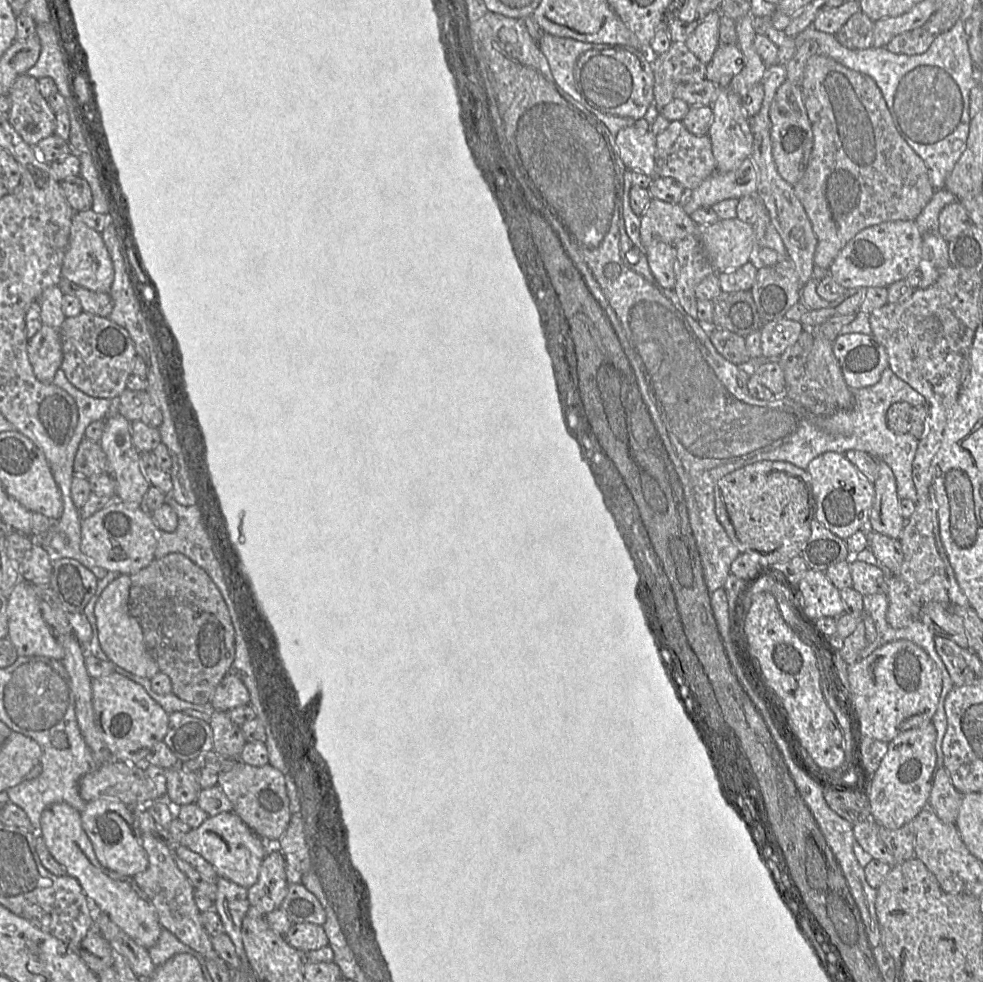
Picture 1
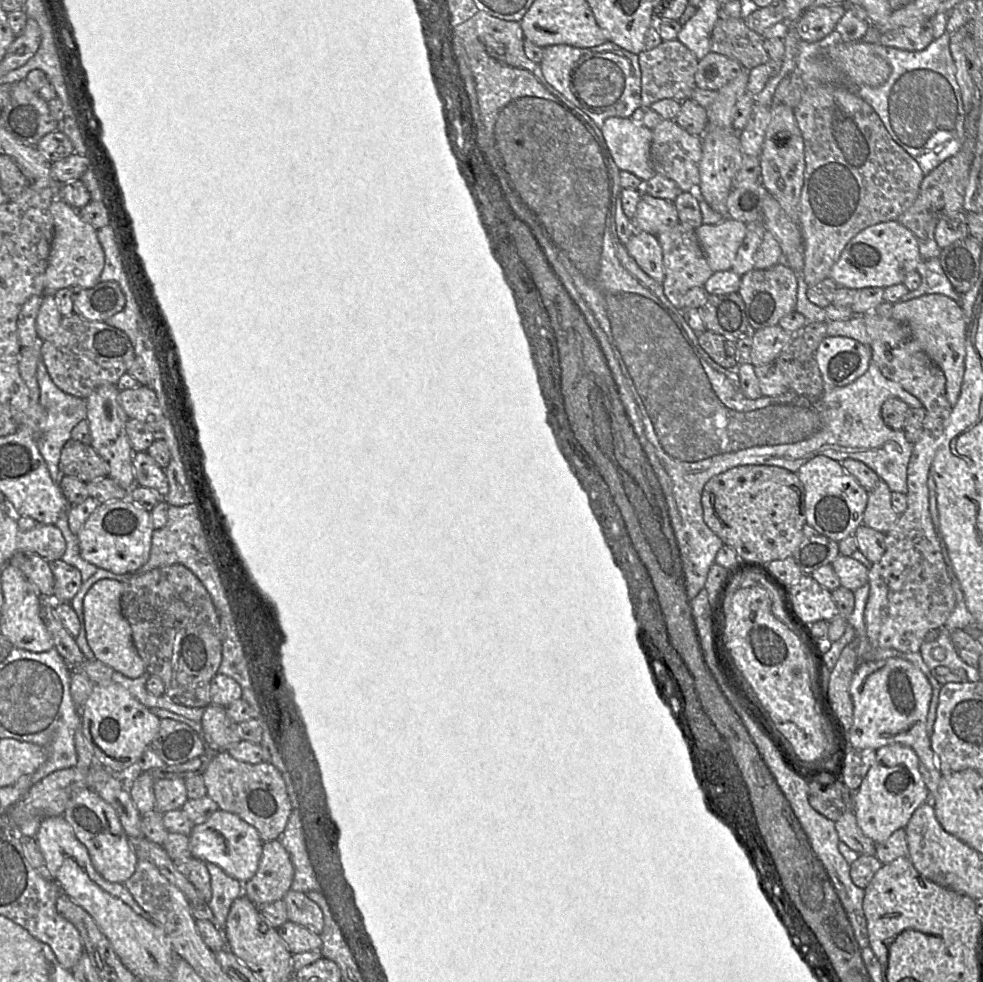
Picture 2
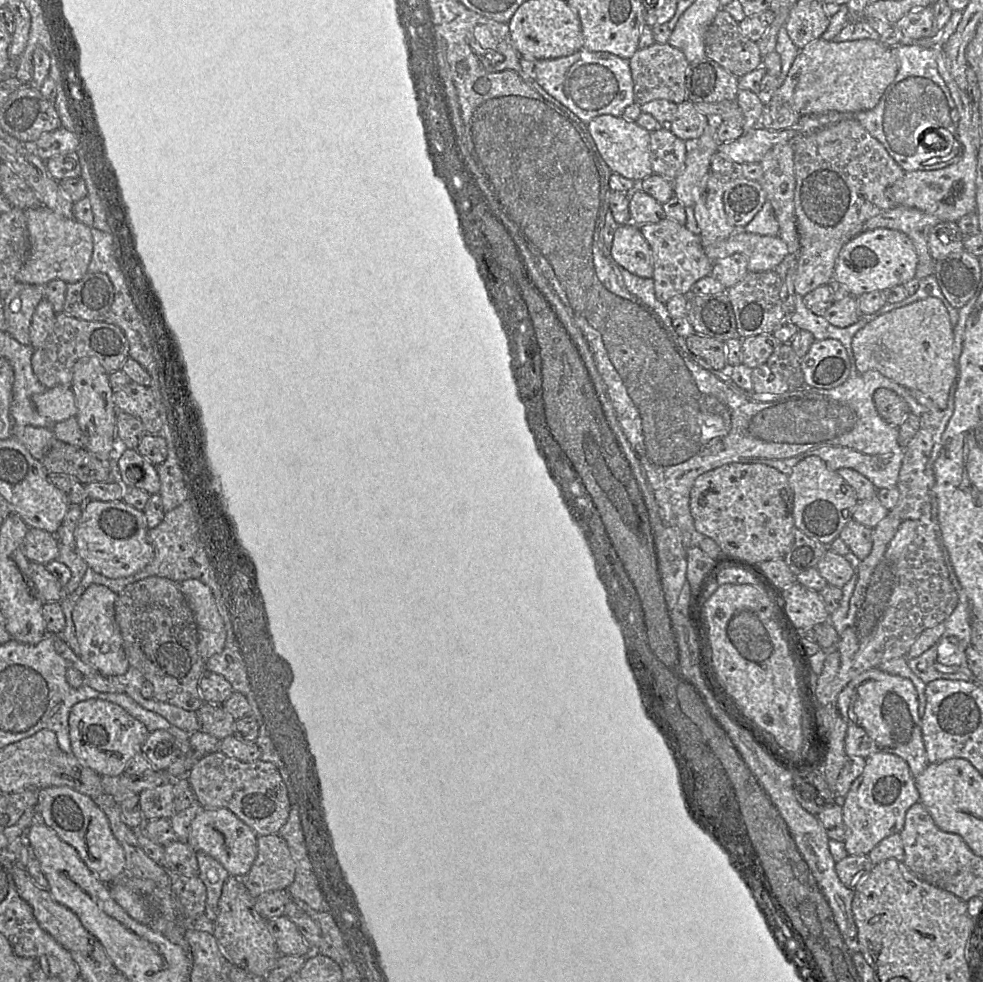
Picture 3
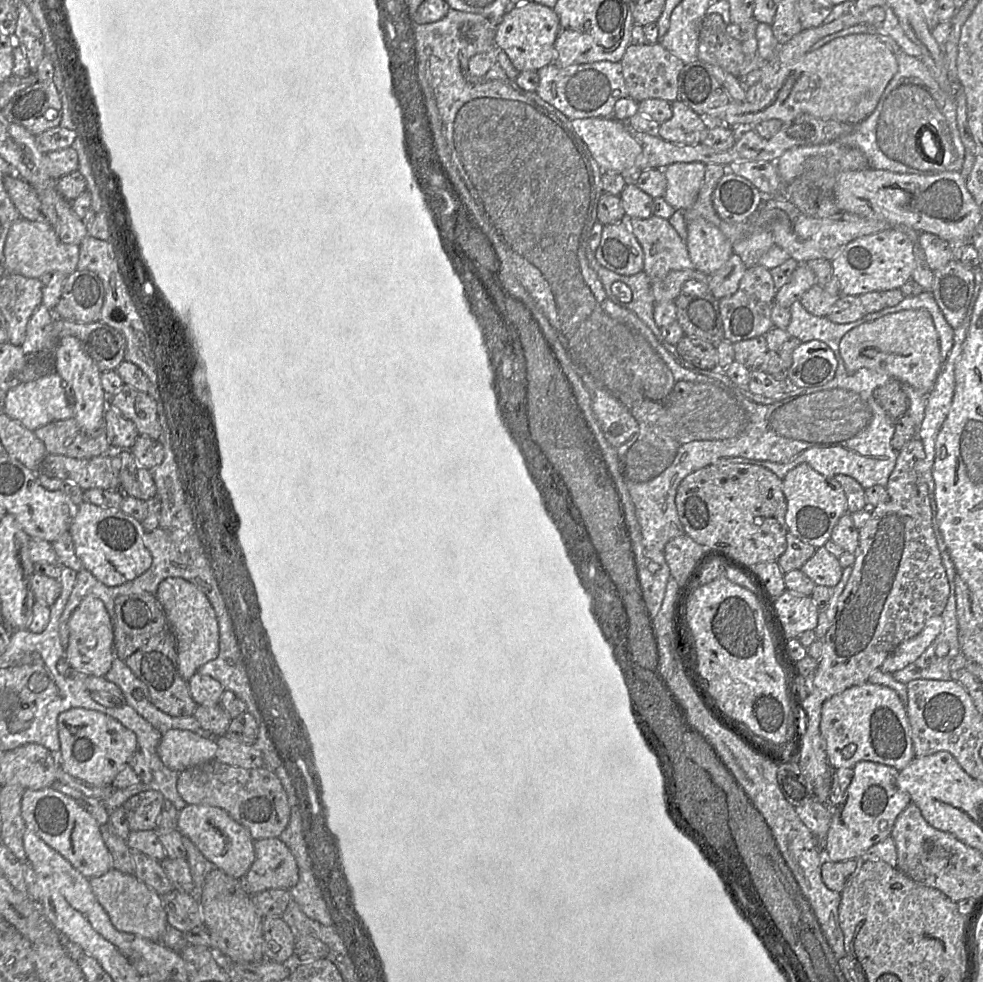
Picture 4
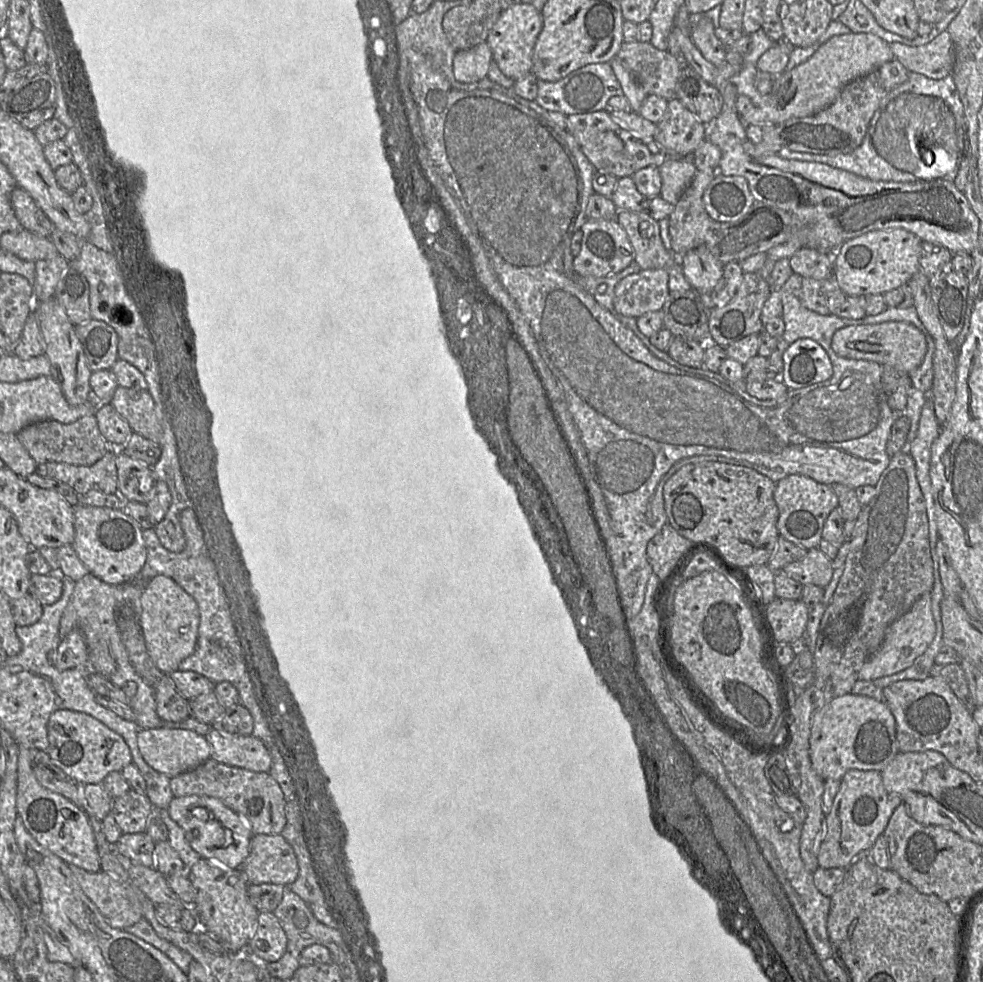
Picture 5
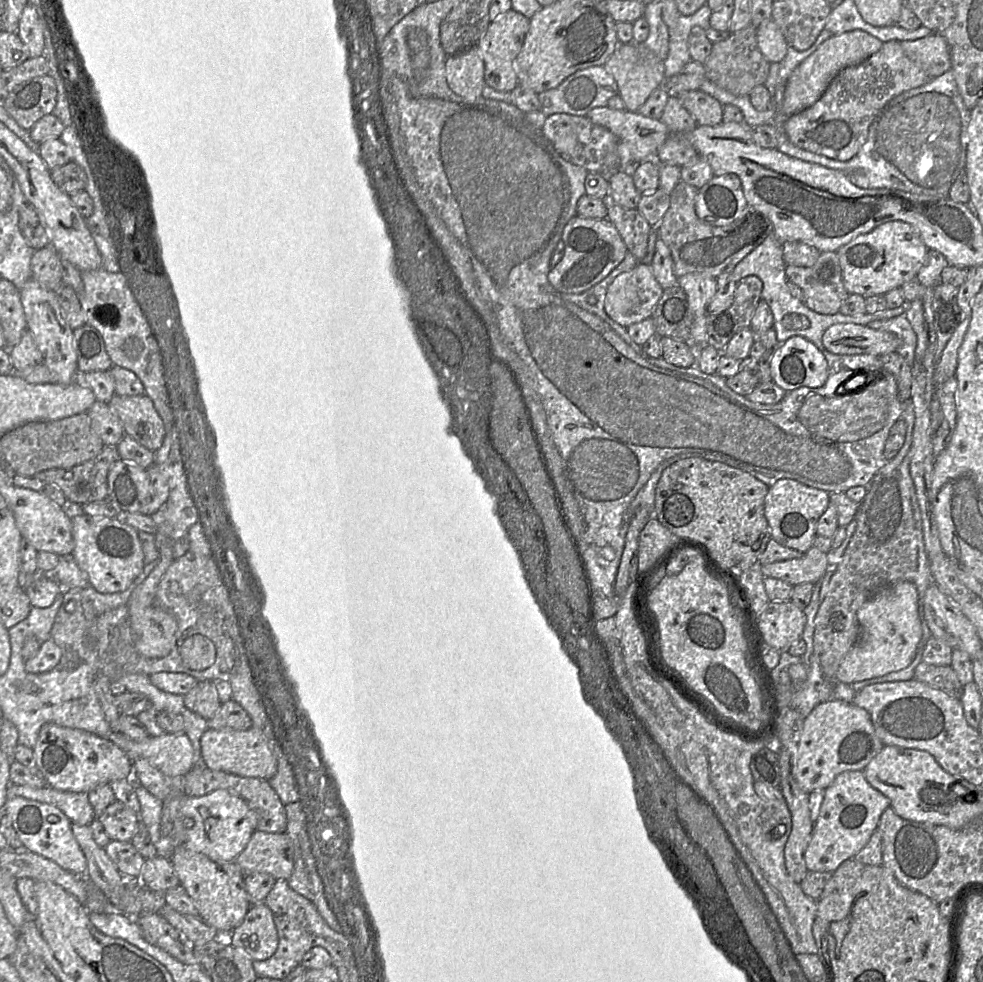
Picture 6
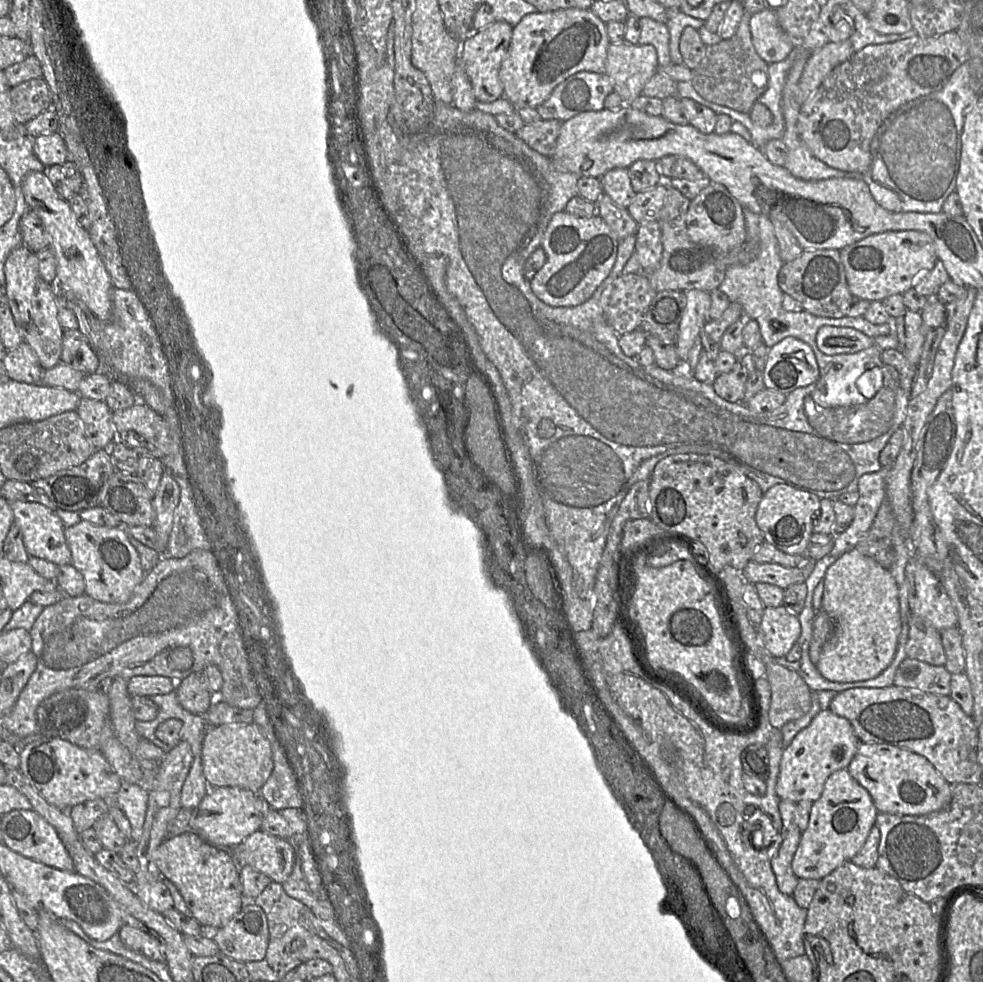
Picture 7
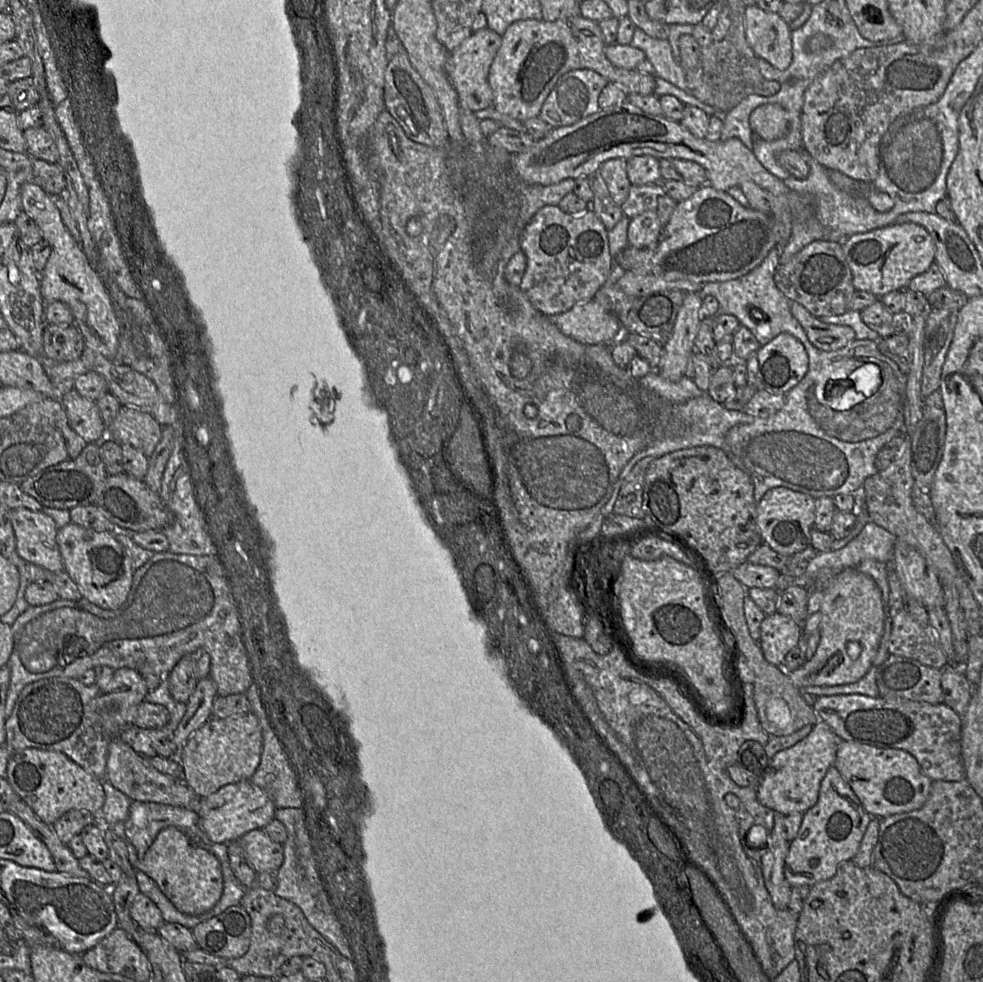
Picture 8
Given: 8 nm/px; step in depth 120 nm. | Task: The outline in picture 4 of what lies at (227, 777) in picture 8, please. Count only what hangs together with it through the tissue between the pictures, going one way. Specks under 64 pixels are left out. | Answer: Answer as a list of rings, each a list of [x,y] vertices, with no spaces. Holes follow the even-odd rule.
[[[227,735],[215,738],[217,743],[216,760],[245,769],[264,766],[262,753],[253,744],[238,742]]]

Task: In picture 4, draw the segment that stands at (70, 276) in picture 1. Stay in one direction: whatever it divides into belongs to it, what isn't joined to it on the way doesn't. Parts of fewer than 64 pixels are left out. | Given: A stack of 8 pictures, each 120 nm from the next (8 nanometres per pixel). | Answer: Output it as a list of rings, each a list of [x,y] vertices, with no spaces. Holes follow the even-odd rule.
[[[20,218],[10,227],[4,245],[3,266],[7,274],[40,279],[49,272],[69,275],[77,270],[80,245],[63,243],[49,223]]]

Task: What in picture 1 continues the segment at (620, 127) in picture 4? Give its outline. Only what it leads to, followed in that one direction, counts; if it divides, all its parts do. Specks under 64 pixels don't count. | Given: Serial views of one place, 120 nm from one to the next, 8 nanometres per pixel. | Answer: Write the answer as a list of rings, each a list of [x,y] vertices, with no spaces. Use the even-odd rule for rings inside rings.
[[[631,126],[621,129],[615,139],[626,168],[640,171],[650,177],[656,176],[656,135],[653,132],[640,134],[635,126]]]

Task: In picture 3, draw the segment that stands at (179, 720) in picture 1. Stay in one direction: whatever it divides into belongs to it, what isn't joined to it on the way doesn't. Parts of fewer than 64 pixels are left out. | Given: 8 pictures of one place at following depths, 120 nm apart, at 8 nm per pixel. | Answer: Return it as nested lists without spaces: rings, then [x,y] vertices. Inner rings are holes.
[[[177,727],[151,732],[141,747],[156,771],[166,771],[184,755],[190,755],[190,733]]]

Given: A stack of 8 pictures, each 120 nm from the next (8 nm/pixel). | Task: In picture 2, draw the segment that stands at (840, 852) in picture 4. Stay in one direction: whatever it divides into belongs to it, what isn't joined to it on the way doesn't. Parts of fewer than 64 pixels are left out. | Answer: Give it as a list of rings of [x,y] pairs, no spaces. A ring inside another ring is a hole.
[[[894,743],[876,750],[875,762],[854,792],[853,812],[863,834],[879,844],[894,831],[905,828],[913,812],[928,801],[917,754],[908,746]]]

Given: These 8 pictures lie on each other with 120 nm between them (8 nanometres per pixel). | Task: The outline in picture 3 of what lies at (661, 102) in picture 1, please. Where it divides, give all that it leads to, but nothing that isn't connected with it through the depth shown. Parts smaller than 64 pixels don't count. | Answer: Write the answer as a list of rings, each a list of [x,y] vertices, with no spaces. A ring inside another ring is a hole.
[[[654,43],[638,49],[629,59],[633,81],[634,101],[640,106],[657,99],[665,99],[676,104],[687,100],[685,76],[689,65],[683,52],[668,43]]]

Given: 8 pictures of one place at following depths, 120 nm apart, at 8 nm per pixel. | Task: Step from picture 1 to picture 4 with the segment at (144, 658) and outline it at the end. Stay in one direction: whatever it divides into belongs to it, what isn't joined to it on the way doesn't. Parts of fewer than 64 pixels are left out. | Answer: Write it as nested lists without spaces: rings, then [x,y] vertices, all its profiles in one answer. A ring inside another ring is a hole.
[[[94,595],[82,599],[69,618],[69,642],[64,659],[73,671],[104,677],[115,658],[114,627],[103,602]]]

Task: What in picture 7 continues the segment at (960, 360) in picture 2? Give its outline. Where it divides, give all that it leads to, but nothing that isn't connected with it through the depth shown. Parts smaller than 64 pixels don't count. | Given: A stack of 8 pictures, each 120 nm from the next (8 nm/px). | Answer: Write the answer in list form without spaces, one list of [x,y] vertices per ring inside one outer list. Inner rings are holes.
[[[822,326],[816,335],[820,351],[826,355],[856,353],[875,344],[874,338],[851,327]]]

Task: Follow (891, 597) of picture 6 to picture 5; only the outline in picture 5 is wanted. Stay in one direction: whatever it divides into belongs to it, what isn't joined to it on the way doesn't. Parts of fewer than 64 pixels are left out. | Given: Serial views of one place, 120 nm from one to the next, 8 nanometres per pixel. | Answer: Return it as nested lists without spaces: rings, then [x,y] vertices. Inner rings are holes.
[[[923,594],[911,609],[894,621],[887,629],[879,649],[864,663],[858,672],[858,680],[873,681],[909,668],[932,643],[936,624],[931,611],[931,595]]]

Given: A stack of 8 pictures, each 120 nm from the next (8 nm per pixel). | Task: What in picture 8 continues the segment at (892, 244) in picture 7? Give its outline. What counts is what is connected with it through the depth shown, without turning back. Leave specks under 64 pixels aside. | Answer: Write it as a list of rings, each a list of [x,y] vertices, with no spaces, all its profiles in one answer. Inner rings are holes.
[[[911,222],[894,223],[858,233],[842,243],[856,290],[866,291],[878,298],[895,290],[906,290],[915,276],[926,272],[935,262],[935,245],[929,232]]]

